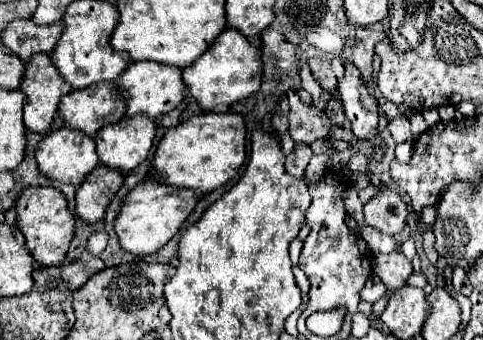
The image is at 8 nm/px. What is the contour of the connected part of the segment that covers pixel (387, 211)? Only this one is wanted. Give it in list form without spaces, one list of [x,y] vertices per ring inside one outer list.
[[[383,188],[363,206],[363,212],[365,212],[365,222],[369,226],[379,228],[381,232],[393,236],[401,232],[405,226],[407,204],[403,202],[399,192]]]

